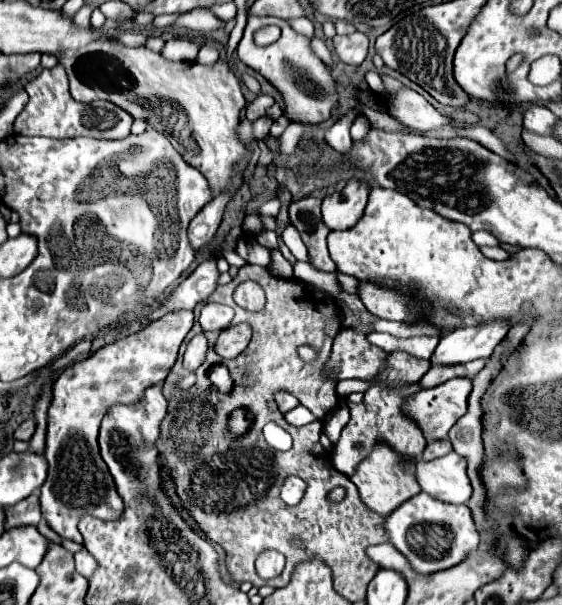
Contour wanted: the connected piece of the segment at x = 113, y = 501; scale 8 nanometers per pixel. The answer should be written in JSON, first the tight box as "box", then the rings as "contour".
{"box":[41,311,193,543],"contour":[[[175,311],[159,321],[149,323],[141,331],[127,335],[115,343],[109,343],[95,353],[91,353],[87,359],[81,359],[67,367],[59,379],[53,385],[53,401],[47,411],[47,447],[45,447],[45,459],[49,463],[49,477],[45,479],[45,485],[41,485],[41,513],[47,519],[49,527],[57,531],[61,537],[71,539],[75,543],[81,543],[81,533],[77,529],[77,523],[81,517],[91,515],[97,519],[119,519],[123,513],[123,499],[117,493],[117,487],[113,483],[113,477],[103,463],[99,455],[97,435],[101,419],[107,411],[107,407],[115,403],[135,403],[143,391],[155,383],[163,383],[167,373],[171,371],[179,345],[183,343],[187,331],[193,327],[193,313],[191,311]]]}

